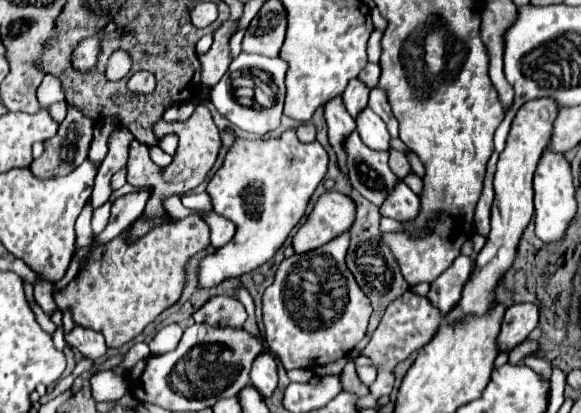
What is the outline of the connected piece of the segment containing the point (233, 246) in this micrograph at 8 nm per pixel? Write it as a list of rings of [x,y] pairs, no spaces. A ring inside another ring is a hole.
[[[289,129],[281,137],[271,137],[267,141],[237,139],[229,149],[221,169],[207,185],[213,211],[231,219],[237,225],[237,233],[223,249],[217,249],[199,261],[197,287],[217,287],[225,279],[241,277],[267,263],[303,217],[309,197],[323,181],[325,171],[325,149],[317,141],[307,145],[299,143],[295,129]]]

